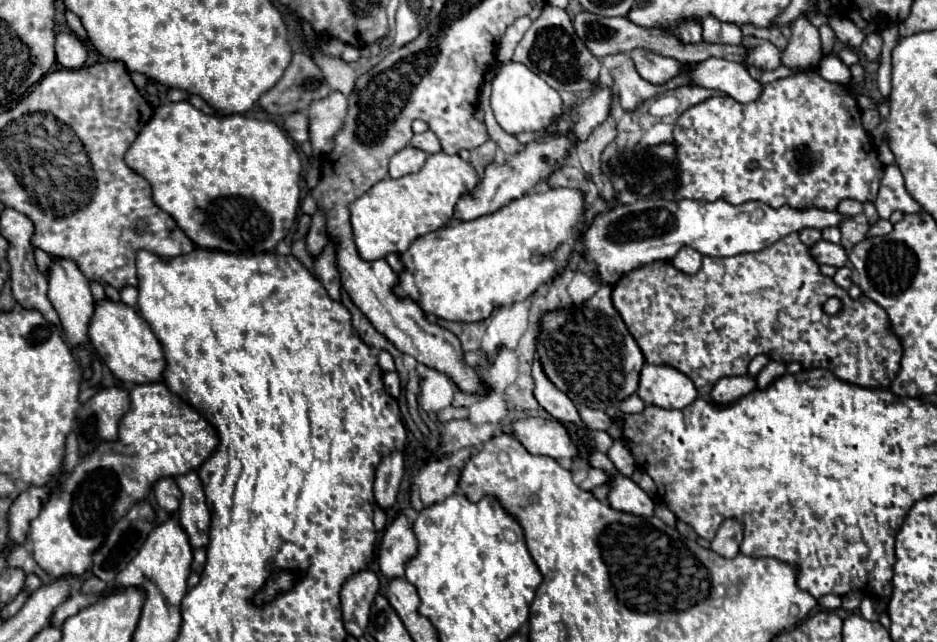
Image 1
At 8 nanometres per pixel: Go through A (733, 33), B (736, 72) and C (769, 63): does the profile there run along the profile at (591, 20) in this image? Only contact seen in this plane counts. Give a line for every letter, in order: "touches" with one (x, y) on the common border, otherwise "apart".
A: touches (721, 43)
B: touches (720, 57)
C: touches (747, 52)

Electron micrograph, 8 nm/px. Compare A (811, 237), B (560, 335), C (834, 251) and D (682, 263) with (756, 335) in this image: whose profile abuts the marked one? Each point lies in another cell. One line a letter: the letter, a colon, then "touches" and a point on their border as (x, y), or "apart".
A: touches (802, 241)
B: touches (626, 325)
C: touches (813, 256)
D: touches (687, 273)

